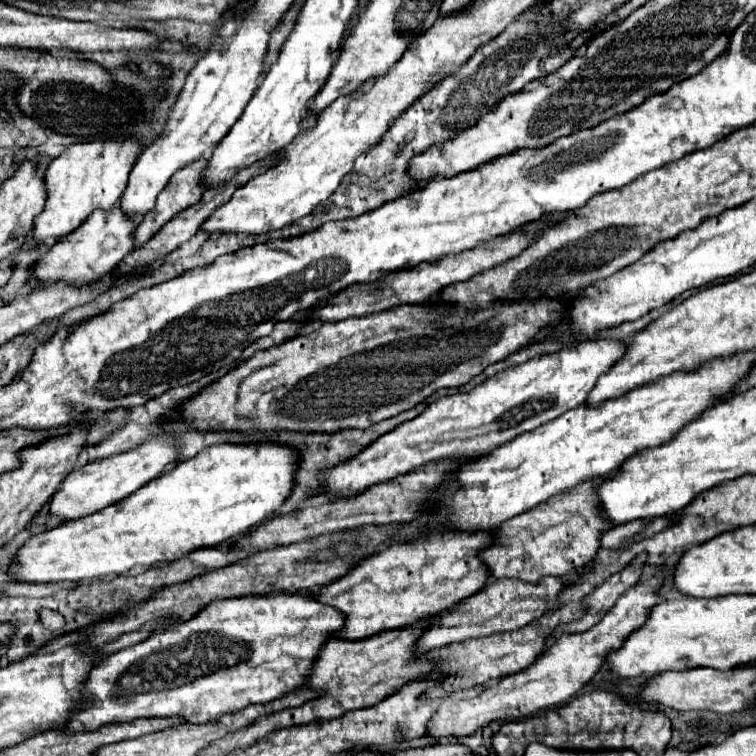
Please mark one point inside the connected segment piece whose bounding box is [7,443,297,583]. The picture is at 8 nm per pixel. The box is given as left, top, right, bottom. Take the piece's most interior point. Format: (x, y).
(226, 490)

